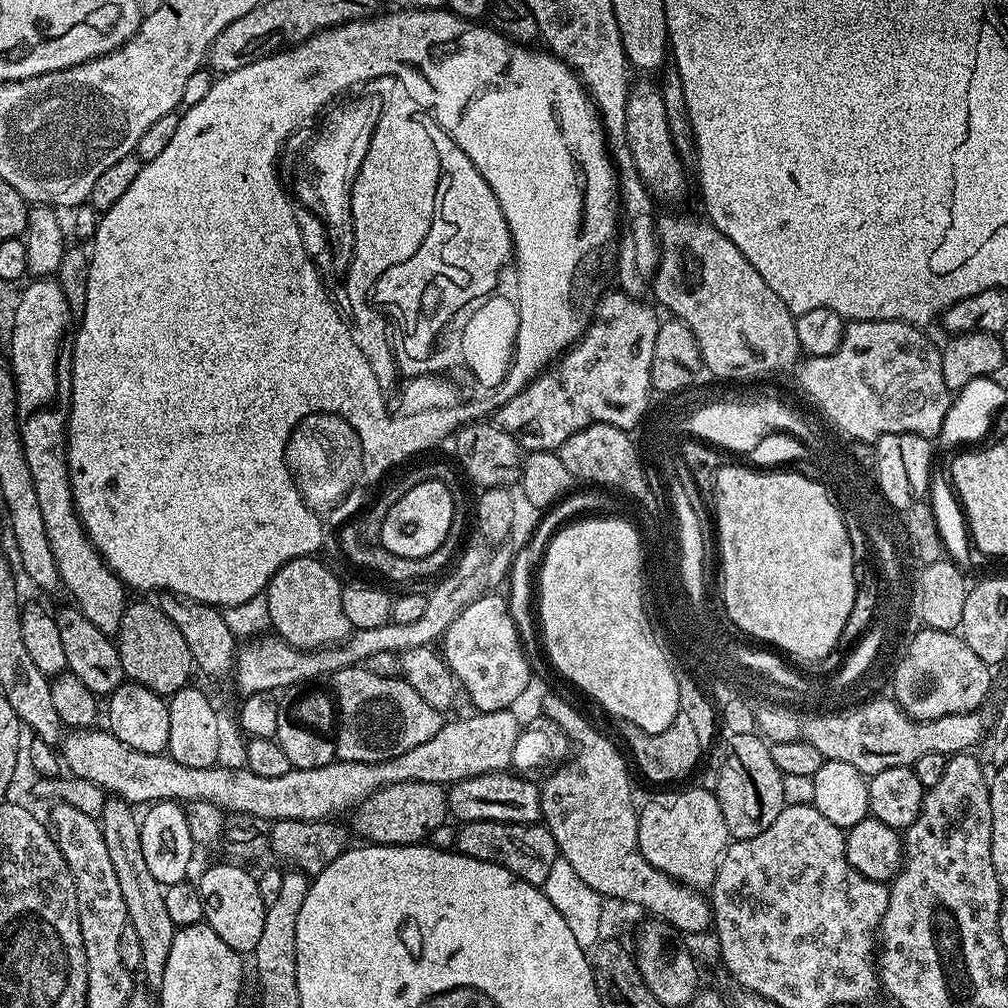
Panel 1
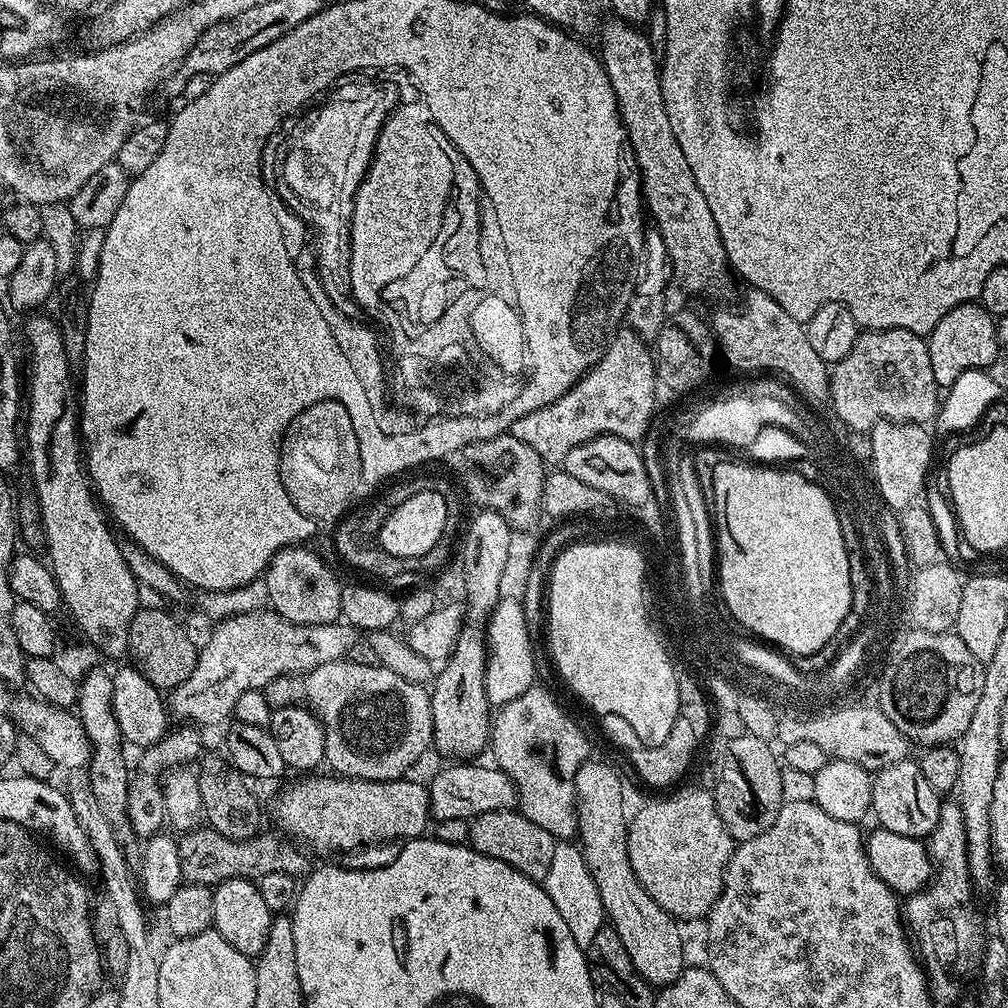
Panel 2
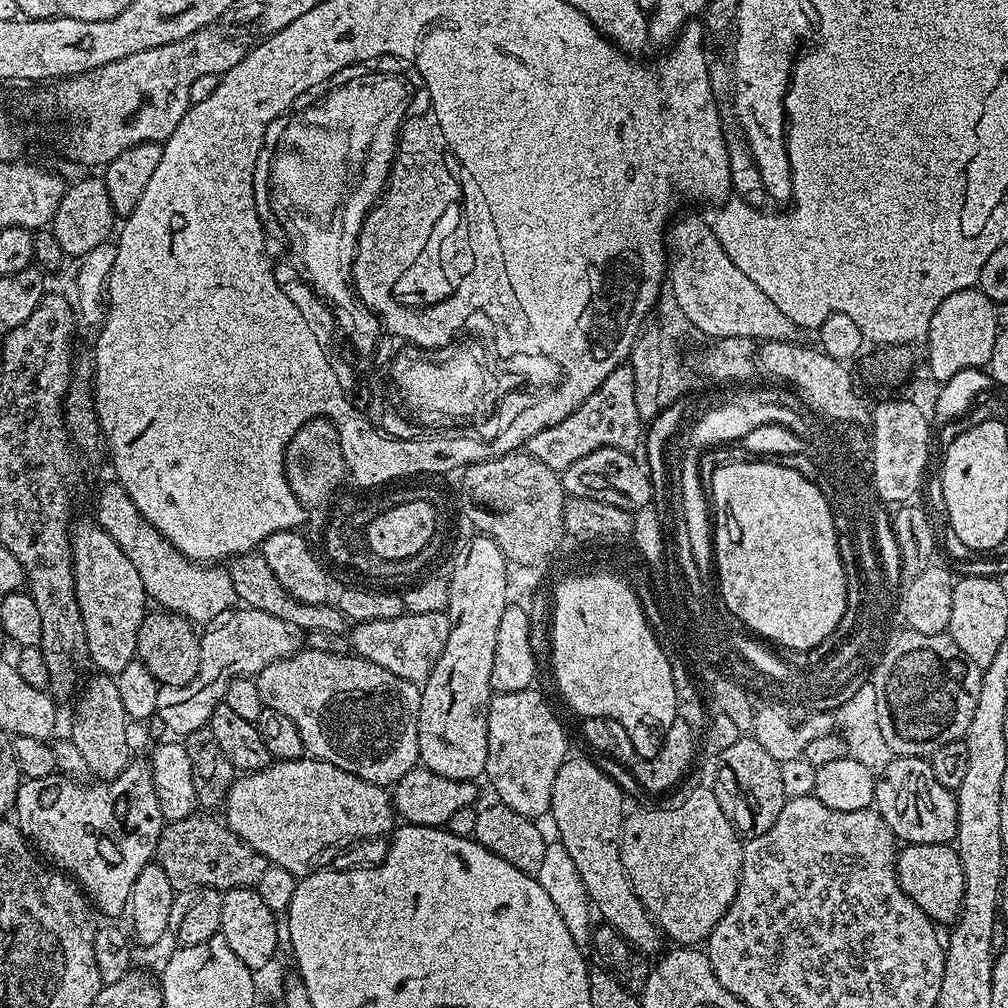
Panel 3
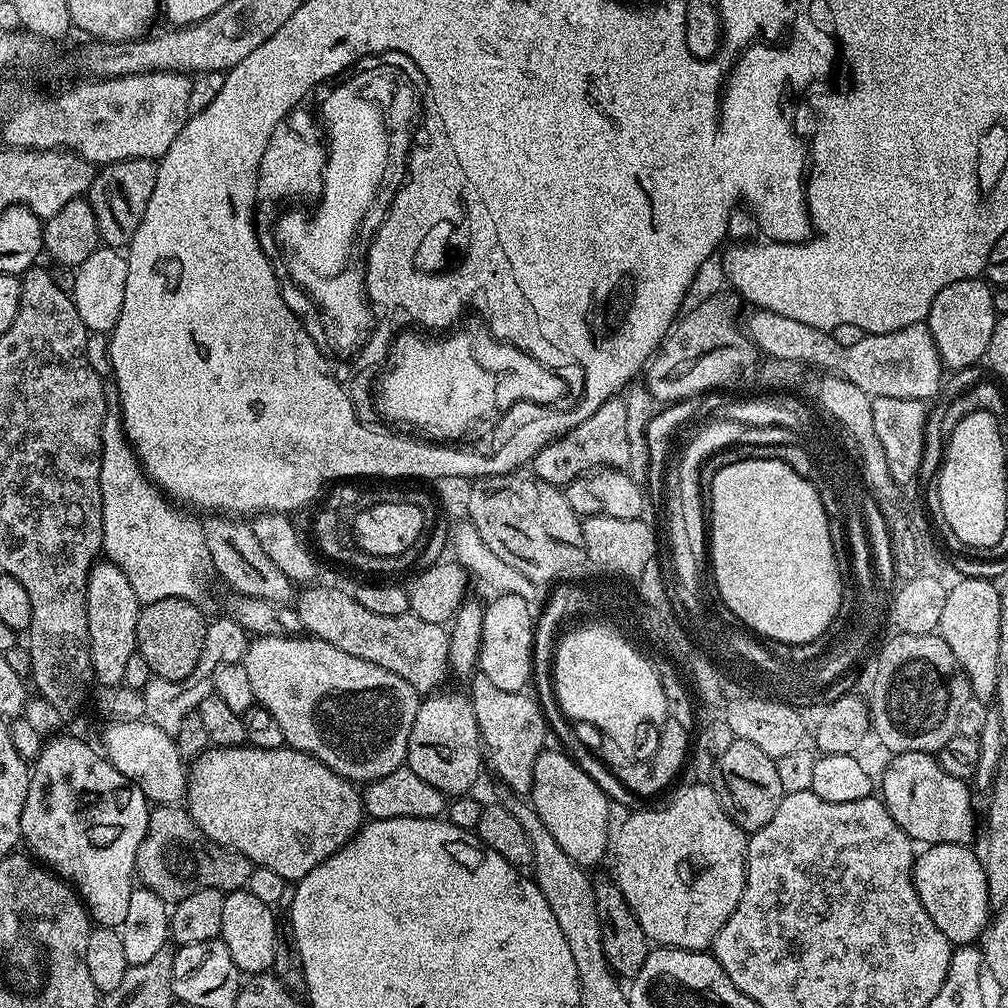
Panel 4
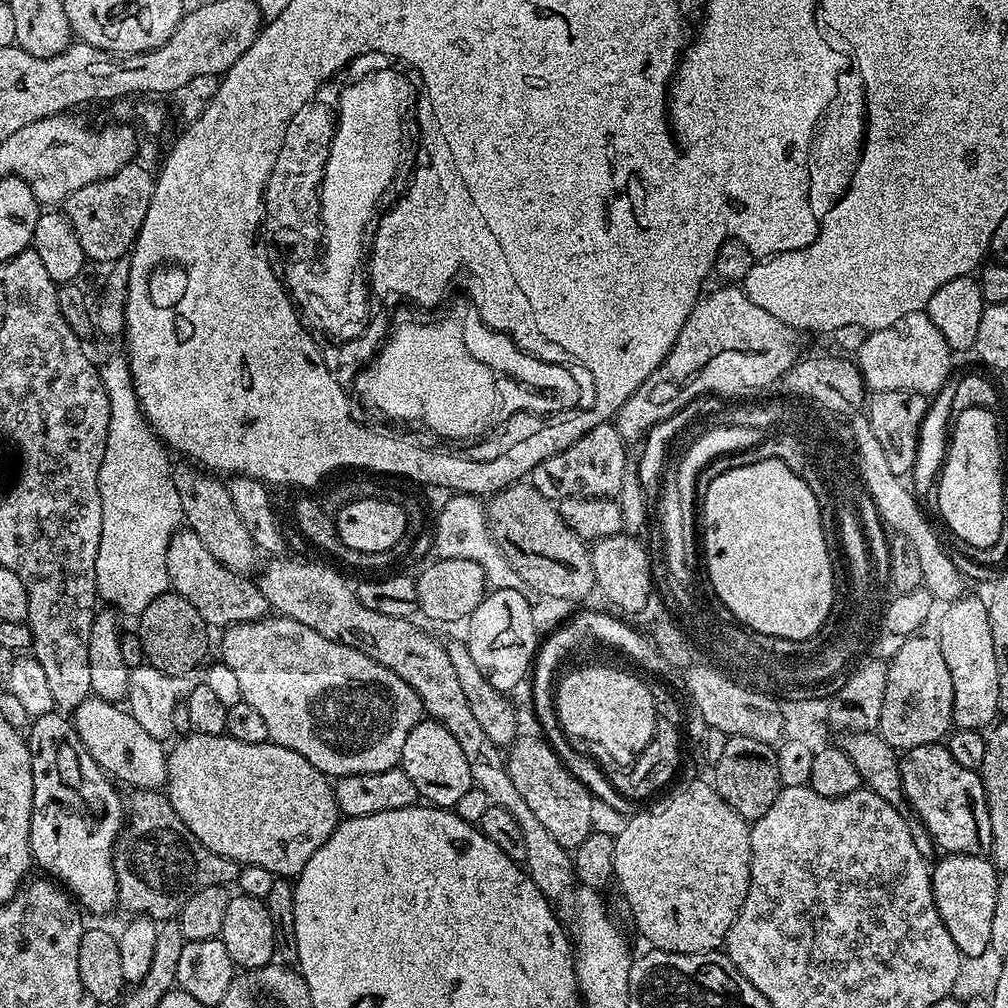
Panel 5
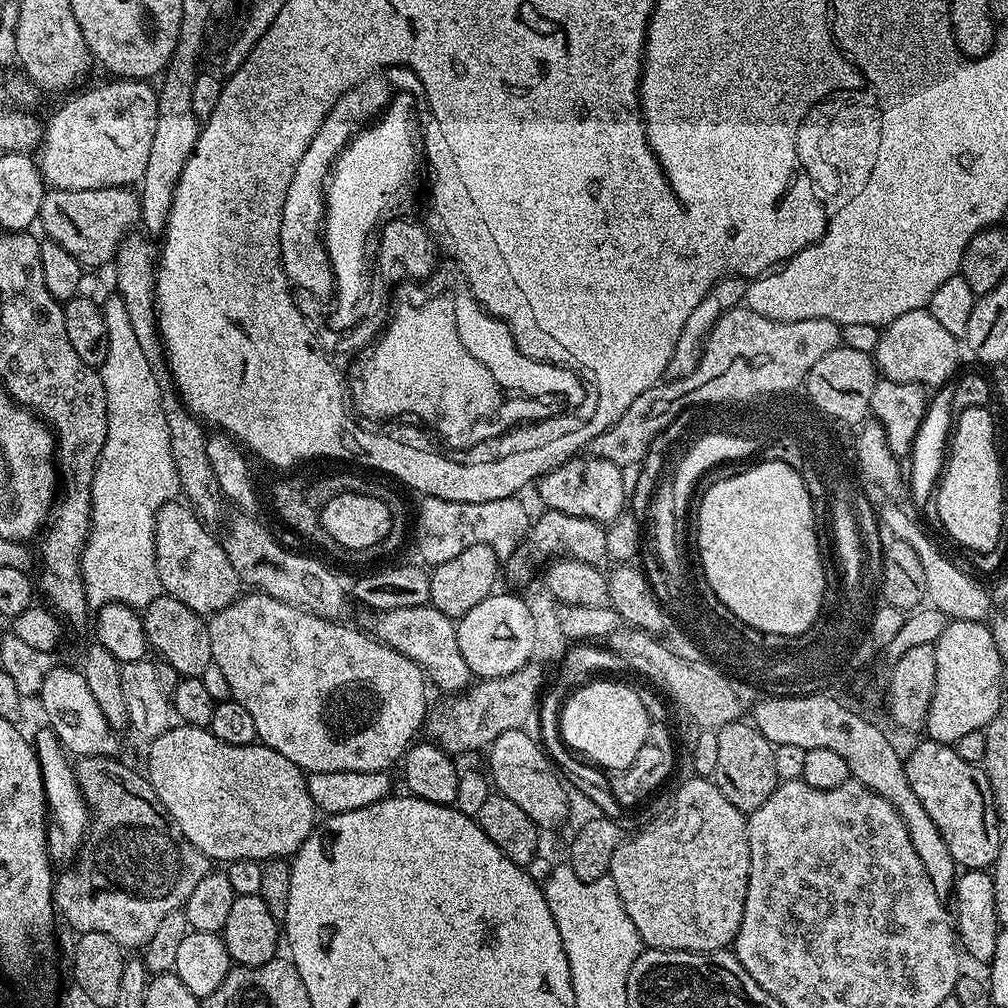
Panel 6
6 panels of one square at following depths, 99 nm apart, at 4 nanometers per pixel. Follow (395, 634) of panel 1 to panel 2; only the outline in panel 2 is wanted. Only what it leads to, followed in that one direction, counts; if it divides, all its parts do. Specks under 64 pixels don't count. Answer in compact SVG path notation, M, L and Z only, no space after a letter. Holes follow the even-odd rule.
M271 610L228 616L213 628L216 629L209 634L208 641L199 649L194 674L190 674L190 678L186 678L182 686L171 689L166 696L169 713L175 719L176 716L180 719L177 721L187 722L192 726L220 723L223 725L235 713L238 698L242 698L246 690L263 690L270 682L283 676L303 676L305 672L314 670L318 666L326 666L326 662L343 660L347 657L350 646L358 642L357 629L350 624L337 622L318 626L302 626L290 623L286 618L282 618Z

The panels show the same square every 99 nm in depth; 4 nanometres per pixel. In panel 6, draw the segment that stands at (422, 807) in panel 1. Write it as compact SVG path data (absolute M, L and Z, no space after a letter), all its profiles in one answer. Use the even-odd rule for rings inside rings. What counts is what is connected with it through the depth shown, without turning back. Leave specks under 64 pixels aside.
M183 722L177 723L175 726L169 726L162 734L151 737L149 744L152 745L148 748L146 775L148 781L154 786L154 794L158 794L162 806L166 806L168 816L175 824L176 831L182 833L195 848L202 850L202 854L206 854L209 861L258 860L263 862L265 860L291 858L296 855L296 852L302 846L302 842L306 842L306 838L318 823L318 809L314 798L310 798L308 776L303 768L294 766L294 762L290 762L290 758L282 758L282 754L278 754L278 750L270 750L265 744L259 742L246 746L230 746L230 742L222 742L218 738L214 738L214 734L209 732L207 728L195 728Z

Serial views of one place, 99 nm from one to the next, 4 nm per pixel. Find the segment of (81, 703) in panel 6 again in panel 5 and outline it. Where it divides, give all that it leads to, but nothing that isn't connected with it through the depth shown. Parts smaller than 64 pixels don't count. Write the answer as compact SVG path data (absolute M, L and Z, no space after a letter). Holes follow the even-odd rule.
M94 695L87 696L82 706L76 708L74 723L78 738L84 743L84 749L90 754L90 758L94 758L94 762L98 762L102 771L115 778L121 785L129 784L129 789L132 790L160 790L167 785L168 754L165 745L146 734L146 730L138 726L131 712L119 703Z

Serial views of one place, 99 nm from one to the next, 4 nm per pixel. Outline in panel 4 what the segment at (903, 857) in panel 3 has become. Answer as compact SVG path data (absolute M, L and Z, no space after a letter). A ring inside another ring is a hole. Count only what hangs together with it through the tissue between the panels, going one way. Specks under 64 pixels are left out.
M929 844L924 852L912 861L912 881L914 890L930 914L930 922L942 930L942 934L953 946L963 946L979 941L990 923L990 909L987 898L986 874L981 857L967 844Z

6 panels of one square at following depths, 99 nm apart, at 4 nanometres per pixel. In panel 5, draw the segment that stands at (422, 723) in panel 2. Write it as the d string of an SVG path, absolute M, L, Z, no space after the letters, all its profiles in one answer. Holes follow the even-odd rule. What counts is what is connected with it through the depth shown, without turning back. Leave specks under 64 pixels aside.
M269 614L264 619L254 622L234 624L230 628L223 629L221 636L224 637L220 640L219 659L226 666L230 666L230 670L234 670L234 675L238 677L238 683L242 689L243 703L254 706L254 711L266 722L268 740L271 743L286 746L286 750L294 750L294 754L302 754L302 758L306 758L306 762L310 762L310 766L314 766L329 778L339 778L350 774L374 774L399 765L402 758L402 746L406 743L410 730L414 730L414 726L422 719L422 705L415 690L406 682L402 682L402 678L398 678L398 674L394 674L394 670L386 670L386 666L374 662L374 658L370 658L342 642L334 642L330 638L326 638L322 634L318 634L318 630L310 630L310 626L302 626L302 622L294 622L289 616L279 614Z

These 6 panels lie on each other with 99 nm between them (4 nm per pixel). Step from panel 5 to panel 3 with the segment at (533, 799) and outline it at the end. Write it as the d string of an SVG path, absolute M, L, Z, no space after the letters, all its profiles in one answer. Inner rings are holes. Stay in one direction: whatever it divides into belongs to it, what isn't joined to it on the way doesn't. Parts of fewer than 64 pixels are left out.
M572 754L558 770L558 778L554 778L550 820L556 823L555 835L570 852L581 874L591 907L597 913L600 911L599 919L627 938L637 952L649 954L659 946L662 933L642 906L638 894L634 894L626 866L620 861L620 835L626 815L624 801L623 789L602 772L595 759Z

